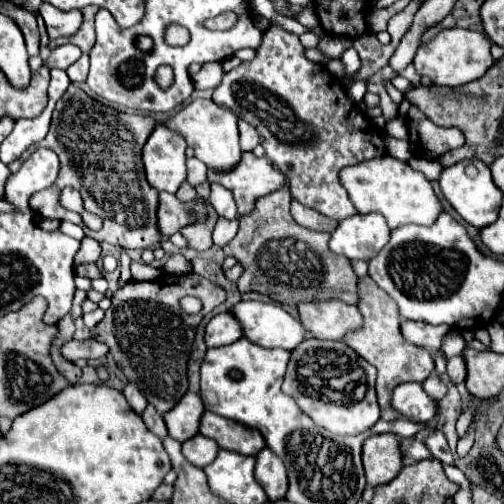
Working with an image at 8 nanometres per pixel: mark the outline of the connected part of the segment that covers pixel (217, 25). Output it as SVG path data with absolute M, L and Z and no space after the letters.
M231 11L229 13L221 13L217 17L213 17L204 22L204 25L211 30L224 31L228 30L229 27L233 27L237 21L237 15L233 15Z

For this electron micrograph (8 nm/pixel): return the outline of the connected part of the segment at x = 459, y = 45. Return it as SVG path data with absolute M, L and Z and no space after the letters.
M443 29L441 33L437 33L433 41L417 49L413 65L419 75L429 77L435 85L461 87L465 83L481 79L481 75L485 75L485 71L495 63L489 49L491 49L491 41L479 31Z

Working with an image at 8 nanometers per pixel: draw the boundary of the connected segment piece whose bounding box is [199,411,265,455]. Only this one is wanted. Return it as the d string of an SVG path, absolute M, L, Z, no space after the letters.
M205 411L201 417L201 435L217 439L221 449L237 451L241 455L257 455L265 447L265 439L257 429L243 427L241 423L229 421L221 415Z

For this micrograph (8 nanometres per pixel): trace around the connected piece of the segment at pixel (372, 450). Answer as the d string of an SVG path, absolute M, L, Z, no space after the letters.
M381 433L369 437L363 443L363 467L367 483L371 487L379 487L393 481L403 467L397 435Z

